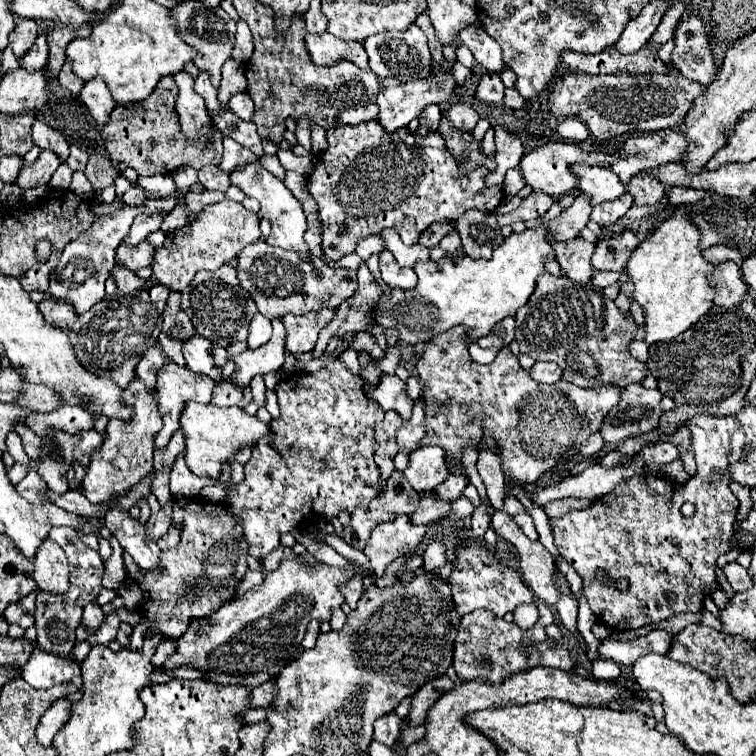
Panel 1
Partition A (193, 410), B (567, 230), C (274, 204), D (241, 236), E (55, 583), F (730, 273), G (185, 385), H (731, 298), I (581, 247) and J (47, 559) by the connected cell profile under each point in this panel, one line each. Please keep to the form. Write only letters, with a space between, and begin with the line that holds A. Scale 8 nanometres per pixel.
A
B
C
D
E J
F H
G
I

